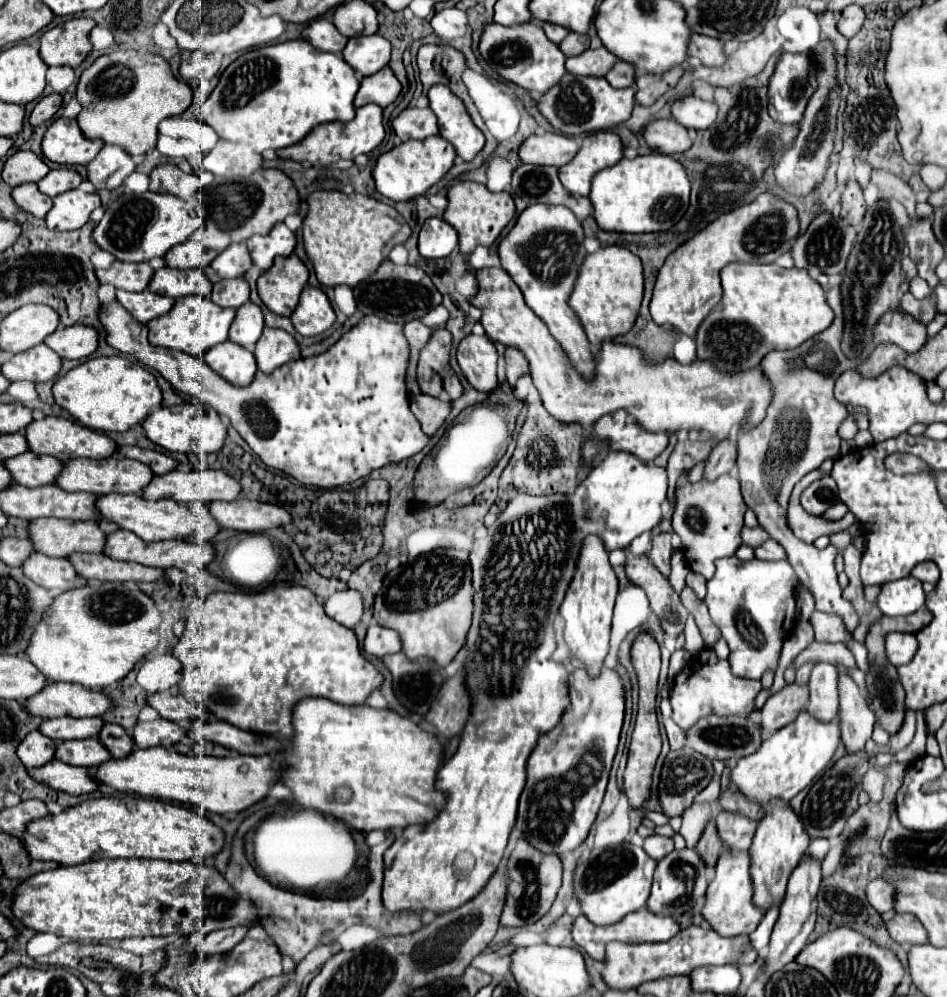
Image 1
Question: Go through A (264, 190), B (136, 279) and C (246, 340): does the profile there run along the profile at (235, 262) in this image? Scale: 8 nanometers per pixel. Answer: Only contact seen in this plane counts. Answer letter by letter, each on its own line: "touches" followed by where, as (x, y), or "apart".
A: touches (230, 244)
B: apart
C: apart

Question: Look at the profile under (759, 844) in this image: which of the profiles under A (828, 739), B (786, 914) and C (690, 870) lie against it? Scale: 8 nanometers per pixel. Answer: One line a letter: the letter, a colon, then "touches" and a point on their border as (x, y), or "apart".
A: touches (779, 800)
B: touches (788, 880)
C: apart

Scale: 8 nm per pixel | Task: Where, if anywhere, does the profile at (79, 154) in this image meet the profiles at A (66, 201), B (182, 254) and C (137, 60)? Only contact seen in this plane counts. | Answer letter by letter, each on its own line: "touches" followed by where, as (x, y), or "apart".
A: apart
B: apart
C: touches (86, 136)

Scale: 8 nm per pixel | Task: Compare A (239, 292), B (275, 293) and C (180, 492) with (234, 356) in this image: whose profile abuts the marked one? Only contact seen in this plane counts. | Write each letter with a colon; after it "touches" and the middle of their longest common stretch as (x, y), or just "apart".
A: apart
B: apart
C: apart

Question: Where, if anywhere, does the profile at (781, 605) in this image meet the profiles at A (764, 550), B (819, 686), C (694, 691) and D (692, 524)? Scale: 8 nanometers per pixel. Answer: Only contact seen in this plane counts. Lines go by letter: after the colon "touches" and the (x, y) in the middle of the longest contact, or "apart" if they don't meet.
A: touches (770, 560)
B: apart
C: touches (739, 676)
D: touches (714, 564)

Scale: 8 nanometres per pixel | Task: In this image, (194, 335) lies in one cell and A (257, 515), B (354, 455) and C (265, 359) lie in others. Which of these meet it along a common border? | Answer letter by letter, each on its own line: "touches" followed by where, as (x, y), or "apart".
A: apart
B: touches (167, 347)
C: apart

